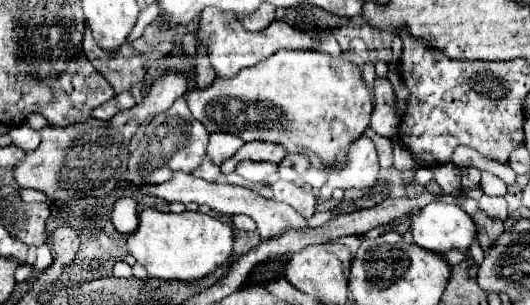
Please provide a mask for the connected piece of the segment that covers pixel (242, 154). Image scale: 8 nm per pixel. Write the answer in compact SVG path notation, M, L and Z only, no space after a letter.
M252 141L252 143L244 143L242 149L238 149L234 157L230 157L228 161L224 161L220 165L220 169L222 169L222 173L232 173L236 169L236 165L242 163L242 161L272 161L272 163L280 163L284 155L286 155L286 151L280 145L264 143L264 141Z

